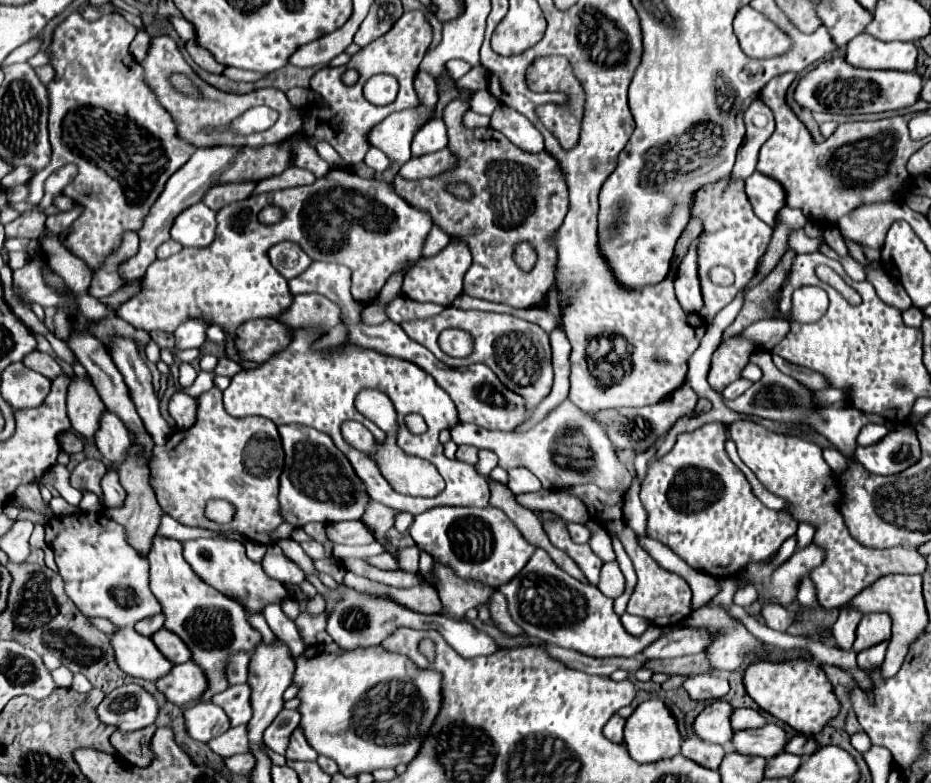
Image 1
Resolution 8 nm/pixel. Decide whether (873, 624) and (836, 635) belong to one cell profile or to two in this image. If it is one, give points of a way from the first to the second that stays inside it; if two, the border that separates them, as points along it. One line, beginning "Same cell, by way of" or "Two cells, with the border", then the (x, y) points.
Two cells, with the border (852, 650), (853, 643), (855, 641), (855, 631), (857, 630), (858, 622), (861, 621), (862, 614)

